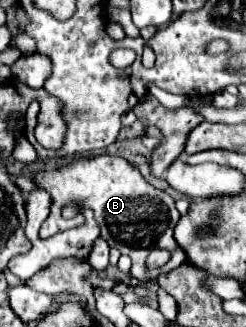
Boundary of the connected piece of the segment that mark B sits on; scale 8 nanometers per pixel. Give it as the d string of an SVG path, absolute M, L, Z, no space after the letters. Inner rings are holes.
M112 155L76 157L60 169L32 173L32 181L52 197L50 215L40 229L42 239L58 233L58 229L70 229L78 225L80 217L66 221L62 219L60 211L64 203L72 199L82 199L82 201L88 201L88 207L94 211L94 219L100 225L102 239L108 241L110 247L116 247L120 253L130 255L132 259L130 273L134 277L138 279L156 277L164 271L176 269L184 261L184 251L178 247L178 243L172 237L172 229L176 227L176 221L180 219L180 213L174 207L174 199L168 193L154 189L150 183L146 183L144 177L138 173L138 169L132 167L126 159L112 157ZM150 249L168 249L170 261L162 267L148 269L146 257Z

